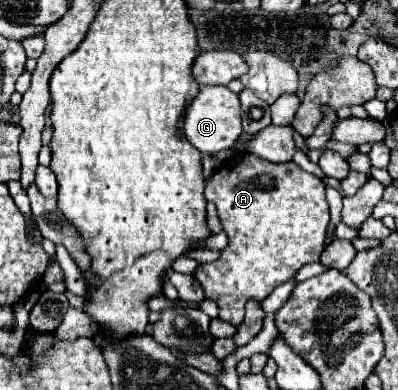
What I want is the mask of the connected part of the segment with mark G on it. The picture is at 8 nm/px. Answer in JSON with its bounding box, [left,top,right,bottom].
[184,87,242,155]

